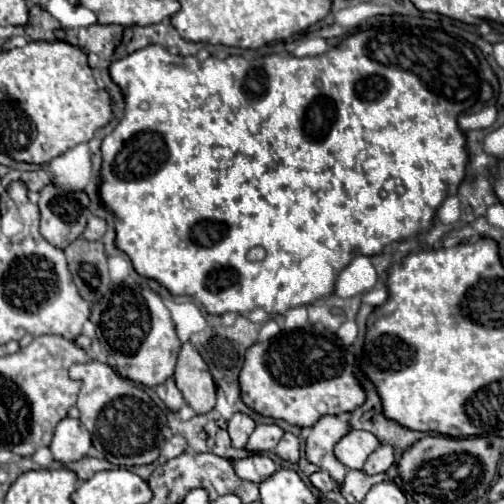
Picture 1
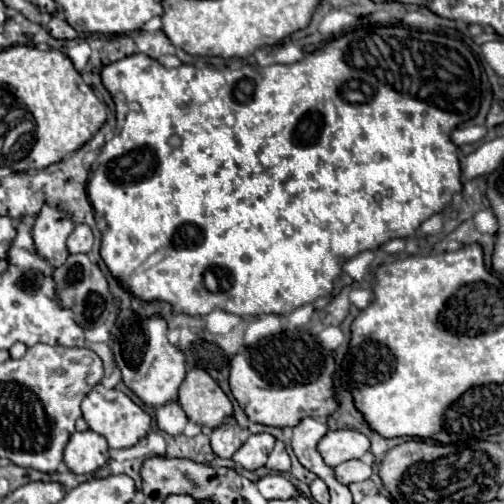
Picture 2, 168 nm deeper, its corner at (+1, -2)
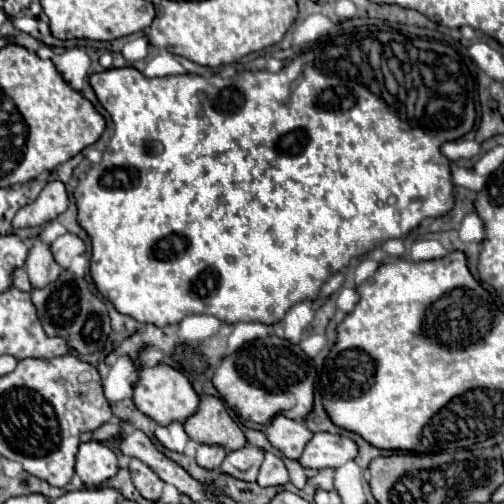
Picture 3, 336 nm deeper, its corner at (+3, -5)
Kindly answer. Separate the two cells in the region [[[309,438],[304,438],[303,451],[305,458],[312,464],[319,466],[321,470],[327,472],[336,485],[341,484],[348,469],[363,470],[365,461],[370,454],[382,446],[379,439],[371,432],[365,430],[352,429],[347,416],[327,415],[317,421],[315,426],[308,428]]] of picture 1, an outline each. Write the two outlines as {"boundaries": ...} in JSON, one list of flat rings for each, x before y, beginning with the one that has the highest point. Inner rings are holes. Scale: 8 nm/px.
{"boundaries":[[[327,415,317,421,315,426,308,428,309,438,304,438,303,451,305,458,312,464,319,466,321,470,327,472,336,485,341,484,348,468,340,463,335,456,334,448,337,442,352,430,347,416]],[[350,430,335,445,334,452,348,469,363,470,370,454,382,446,379,439,365,430]]]}

